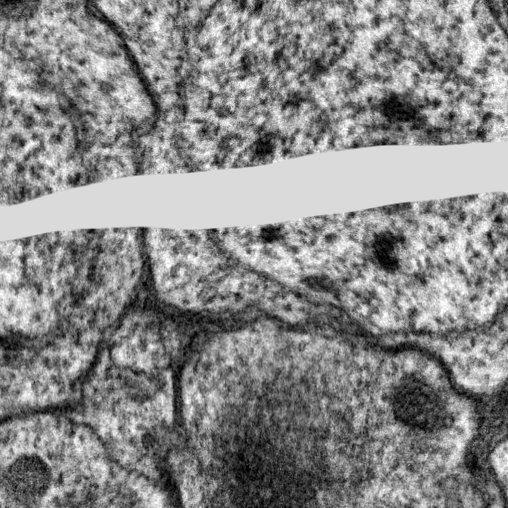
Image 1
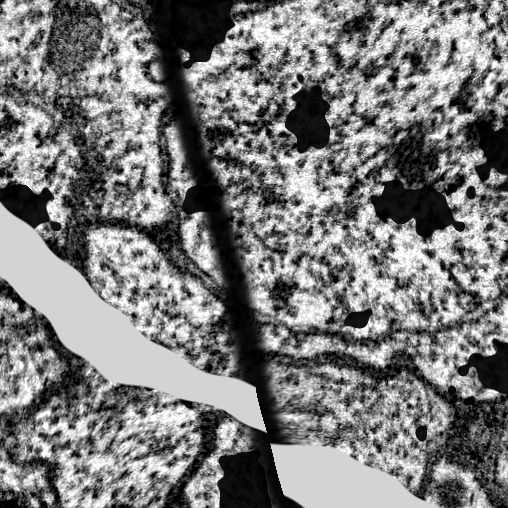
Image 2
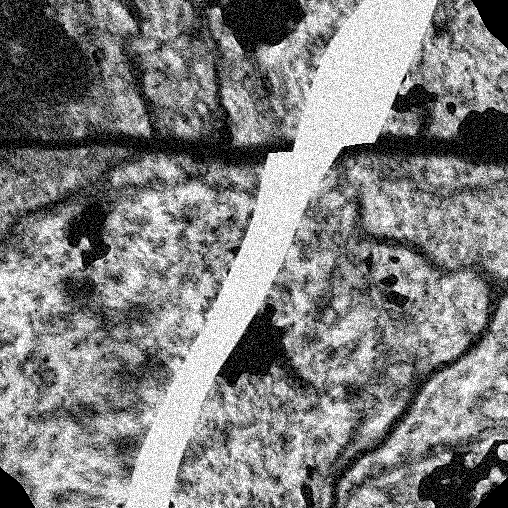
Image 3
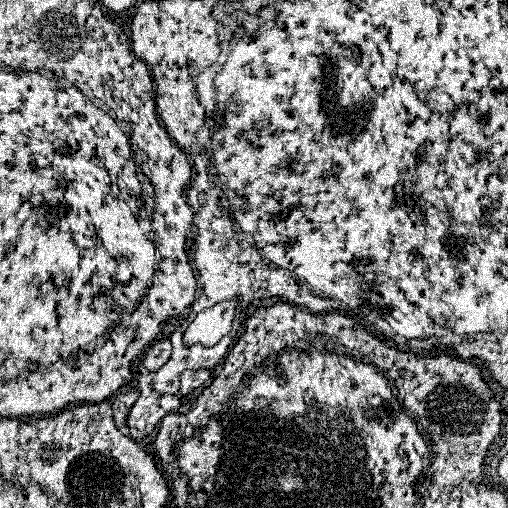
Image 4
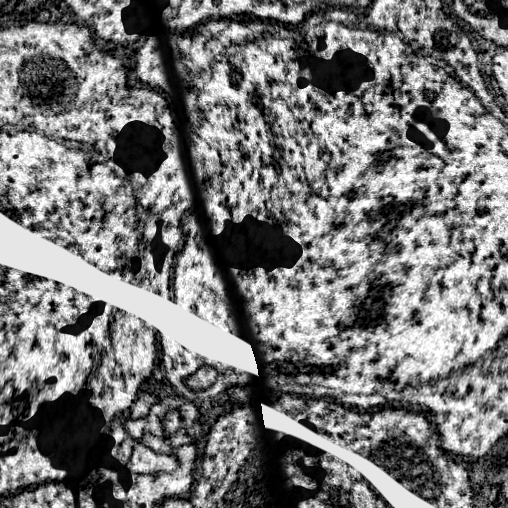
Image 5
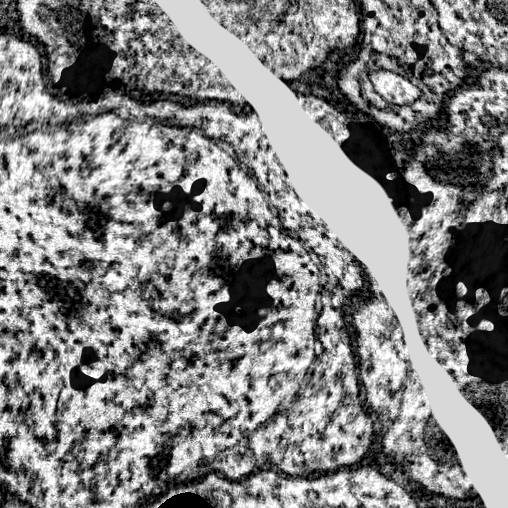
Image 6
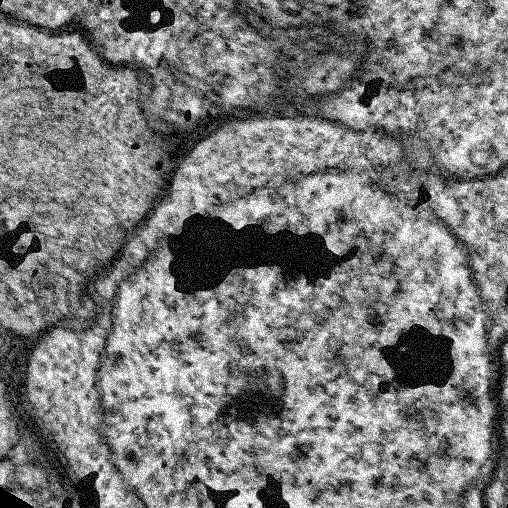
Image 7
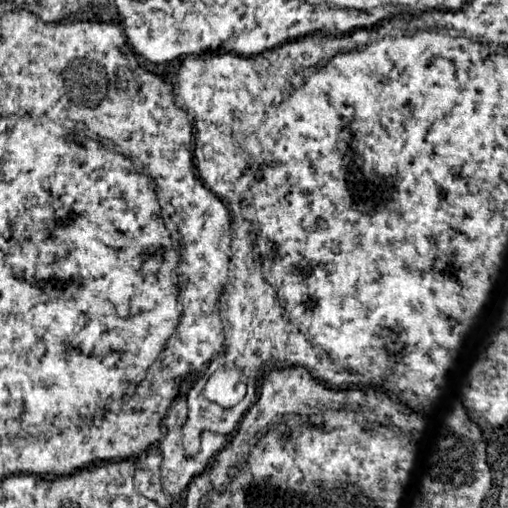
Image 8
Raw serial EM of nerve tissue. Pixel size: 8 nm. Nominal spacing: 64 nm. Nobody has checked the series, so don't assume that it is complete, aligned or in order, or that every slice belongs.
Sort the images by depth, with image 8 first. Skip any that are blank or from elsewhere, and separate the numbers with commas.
8, 4, 3, 5, 1, 6, 7, 2

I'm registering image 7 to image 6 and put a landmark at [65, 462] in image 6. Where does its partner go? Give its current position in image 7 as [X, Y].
[408, 470]

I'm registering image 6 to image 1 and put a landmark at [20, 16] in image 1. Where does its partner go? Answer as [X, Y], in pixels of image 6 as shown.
[476, 389]

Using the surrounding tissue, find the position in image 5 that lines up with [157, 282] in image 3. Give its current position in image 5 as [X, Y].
[301, 279]

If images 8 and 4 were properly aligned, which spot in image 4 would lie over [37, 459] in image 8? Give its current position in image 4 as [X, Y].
[20, 403]

